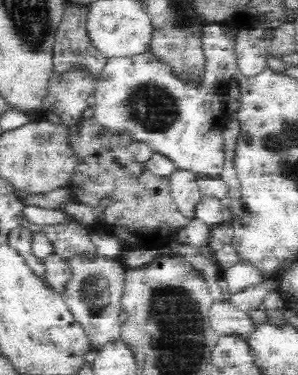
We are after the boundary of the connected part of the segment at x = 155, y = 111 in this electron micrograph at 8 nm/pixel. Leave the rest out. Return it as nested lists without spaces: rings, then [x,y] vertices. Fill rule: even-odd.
[[[209,23],[201,28],[201,51],[204,58],[203,72],[197,76],[181,76],[173,72],[169,62],[161,55],[154,54],[151,49],[133,55],[117,55],[106,58],[105,65],[98,70],[96,88],[94,90],[94,118],[101,126],[107,127],[115,134],[128,134],[133,142],[144,143],[151,153],[168,158],[176,169],[188,170],[201,177],[220,178],[225,168],[225,148],[223,128],[228,121],[225,106],[225,94],[229,85],[236,78],[238,62],[236,47],[242,32],[239,26],[227,28],[223,23]]]

